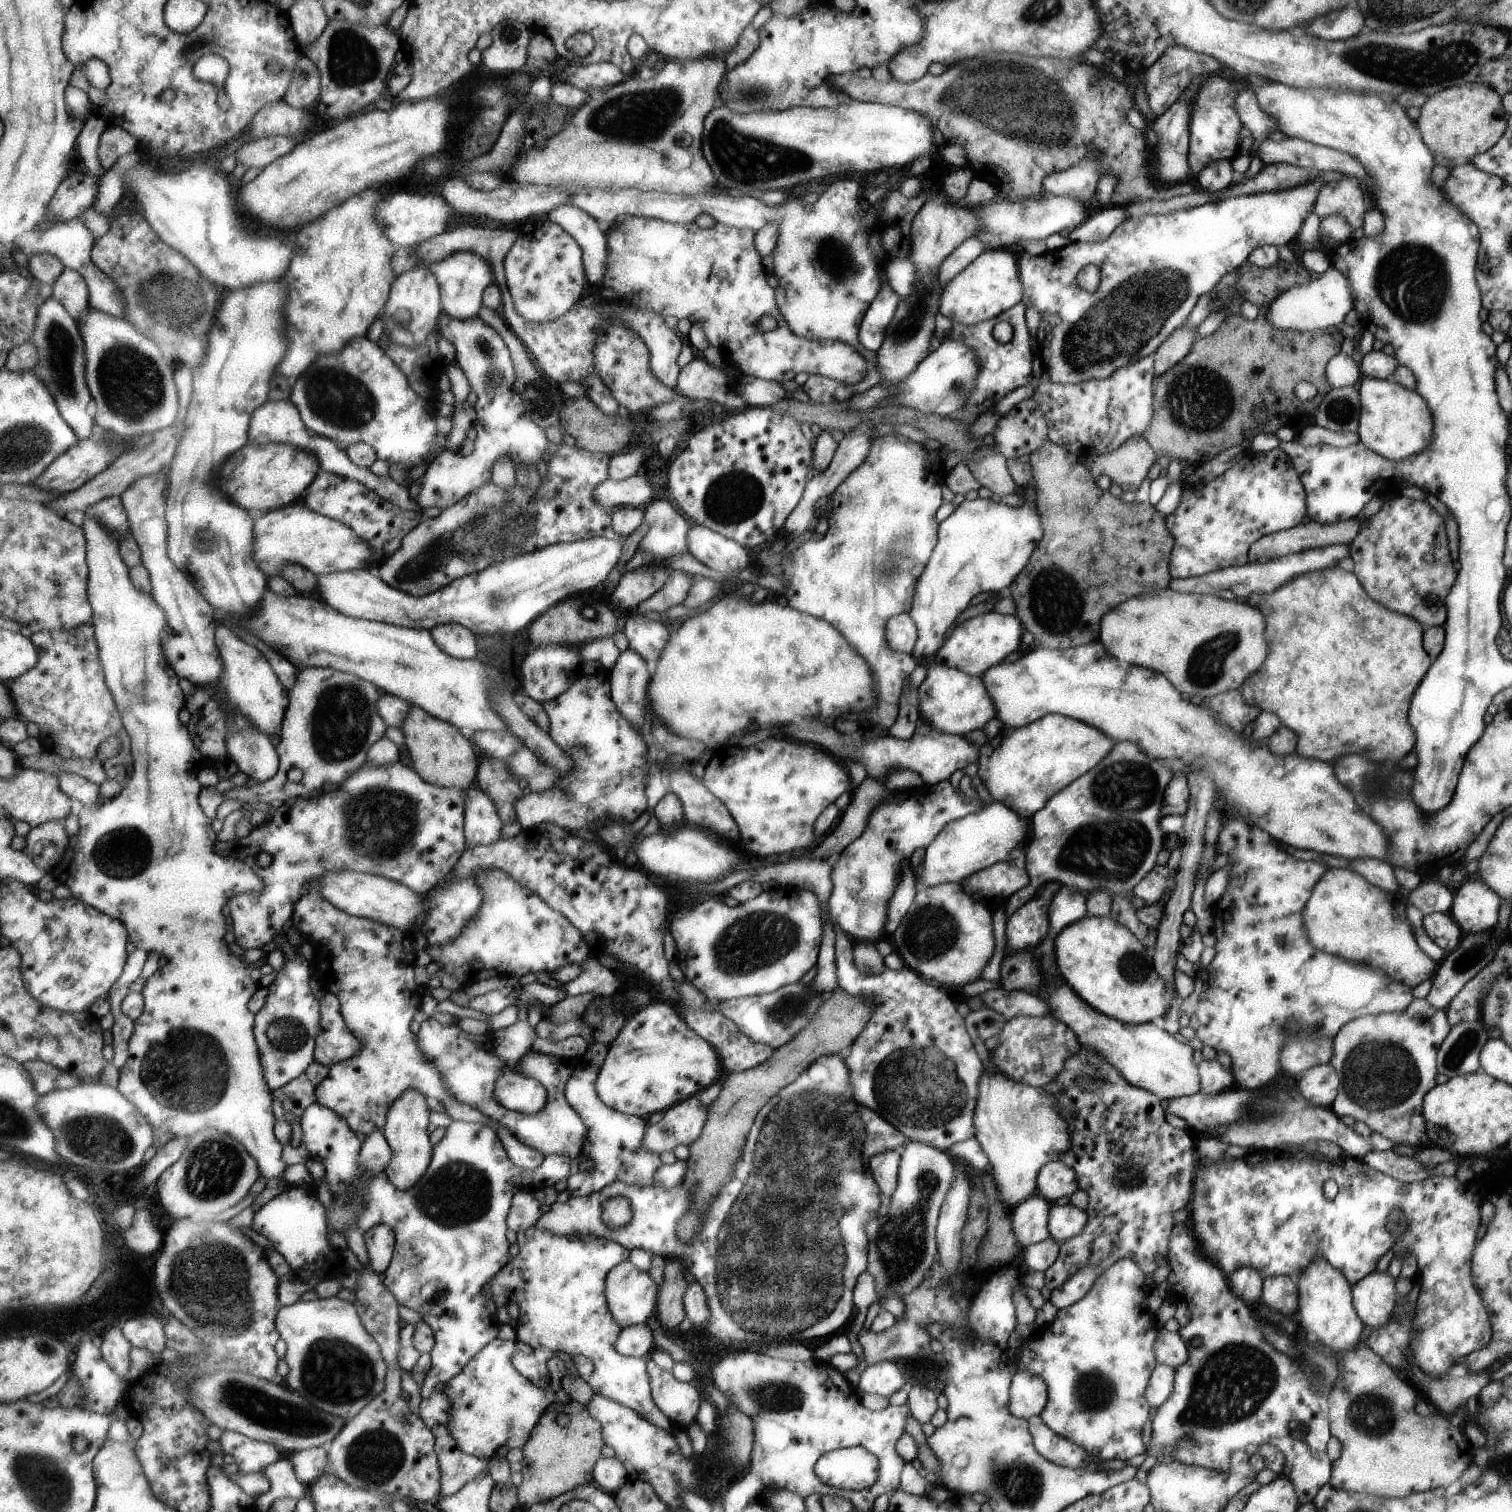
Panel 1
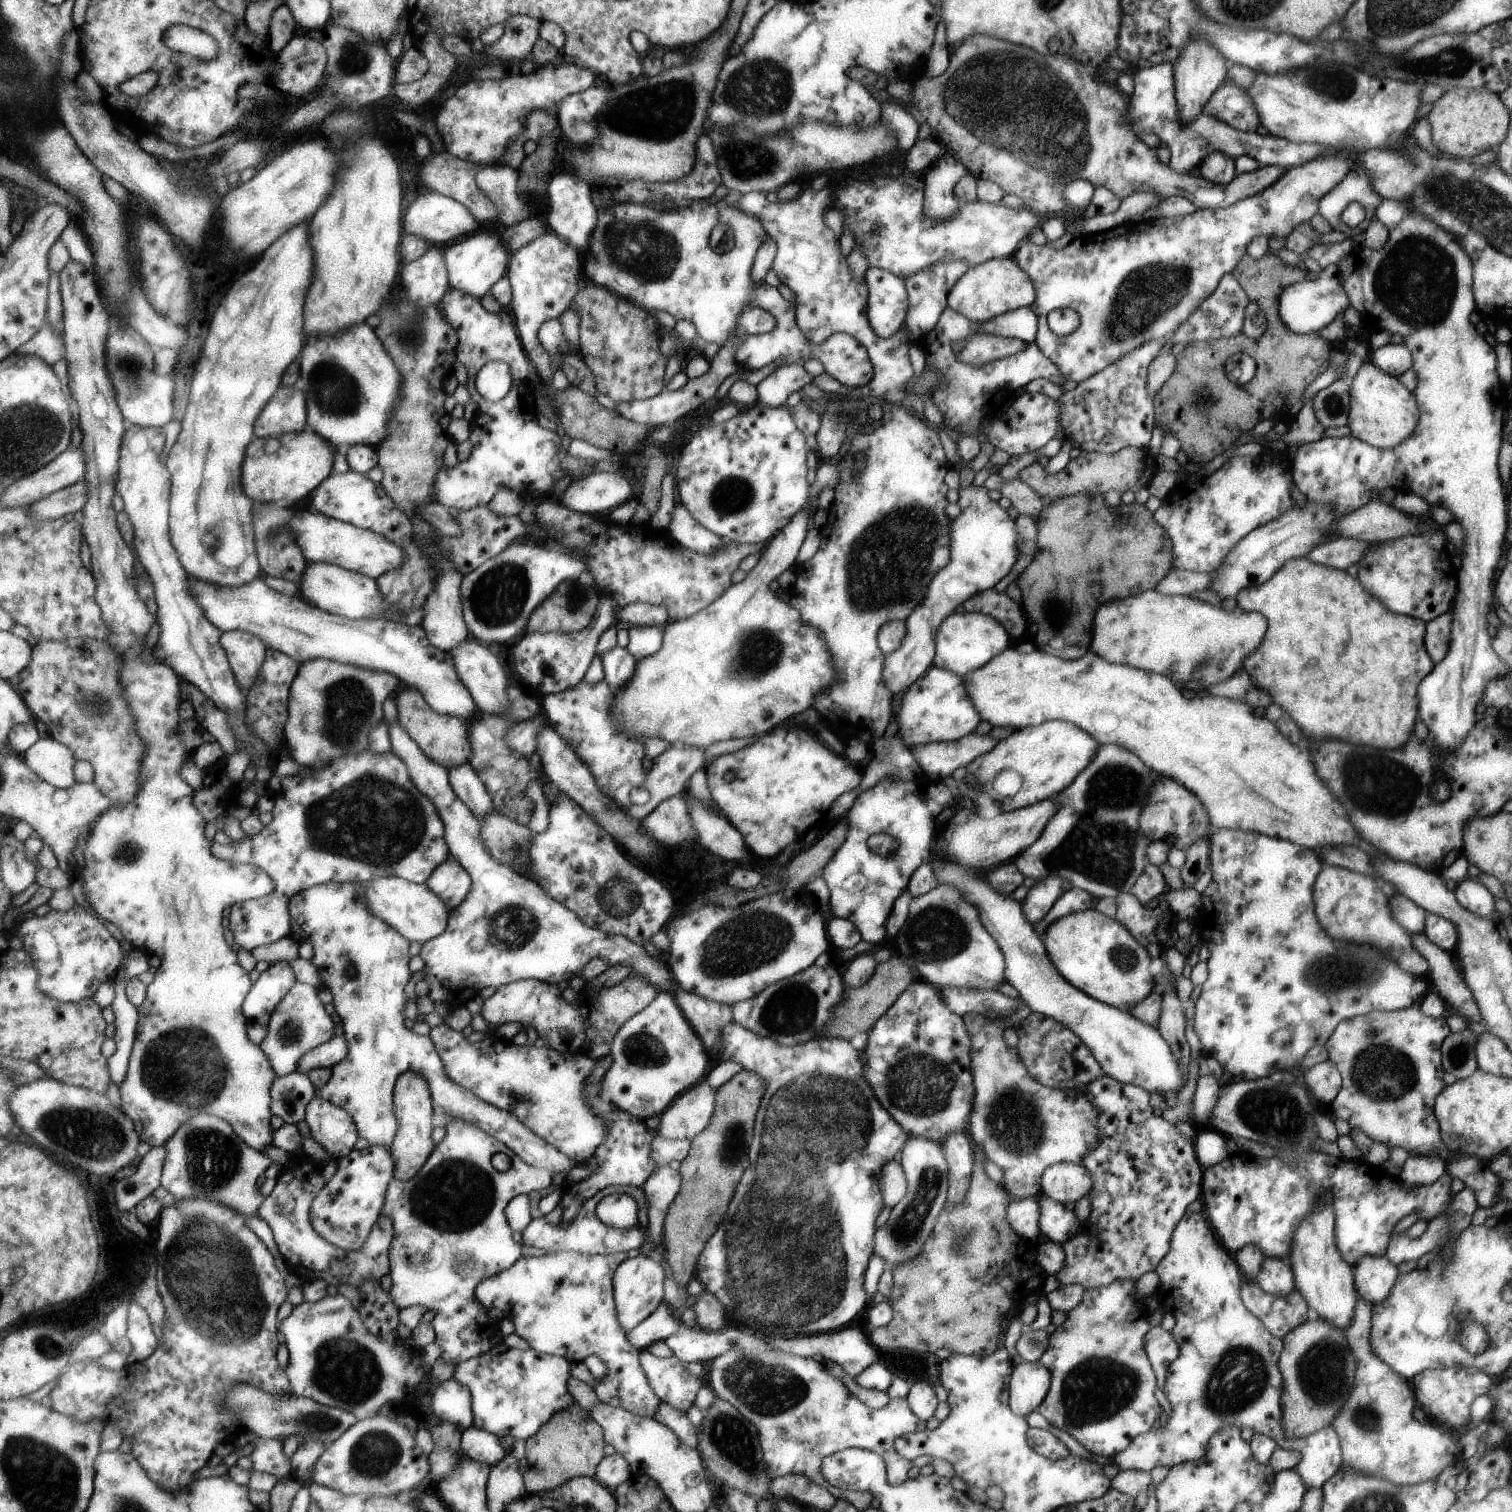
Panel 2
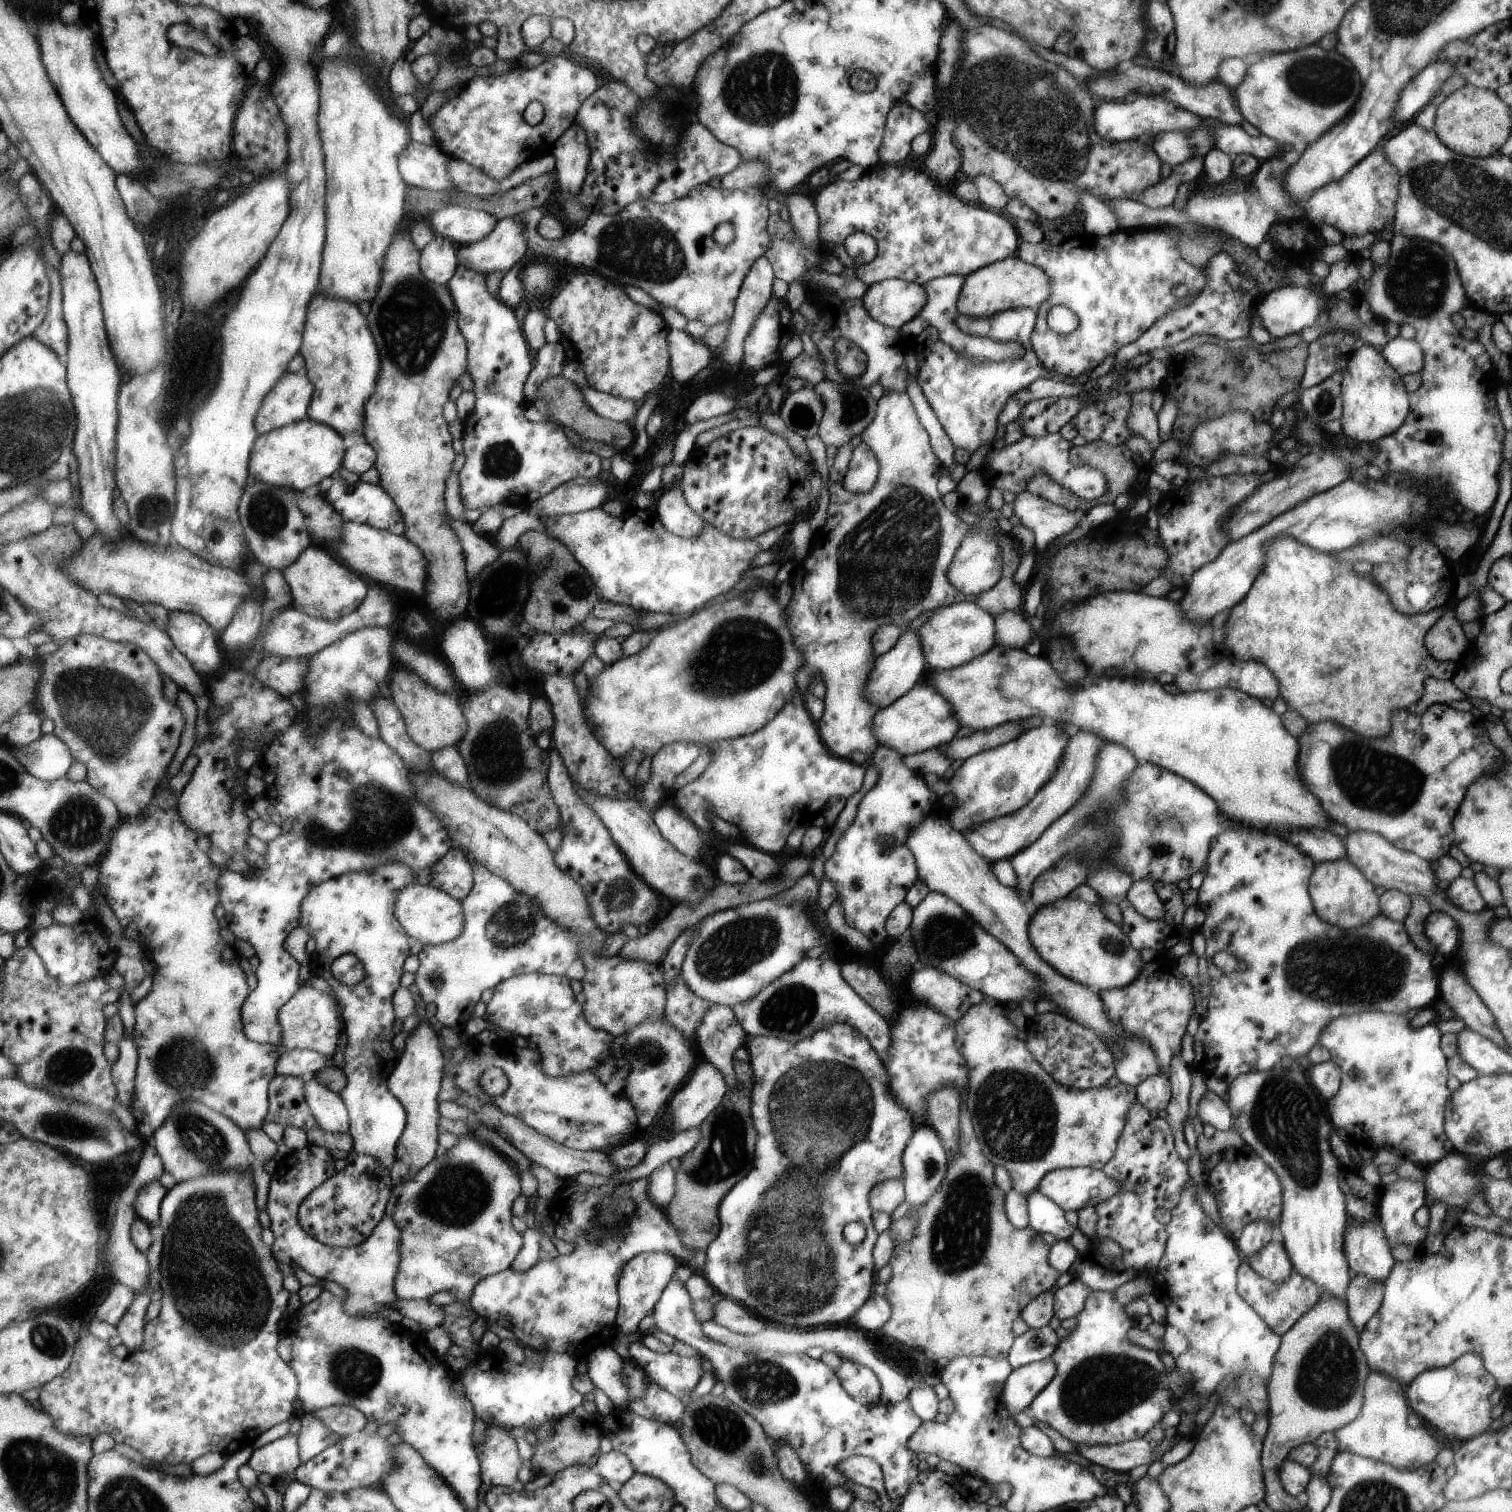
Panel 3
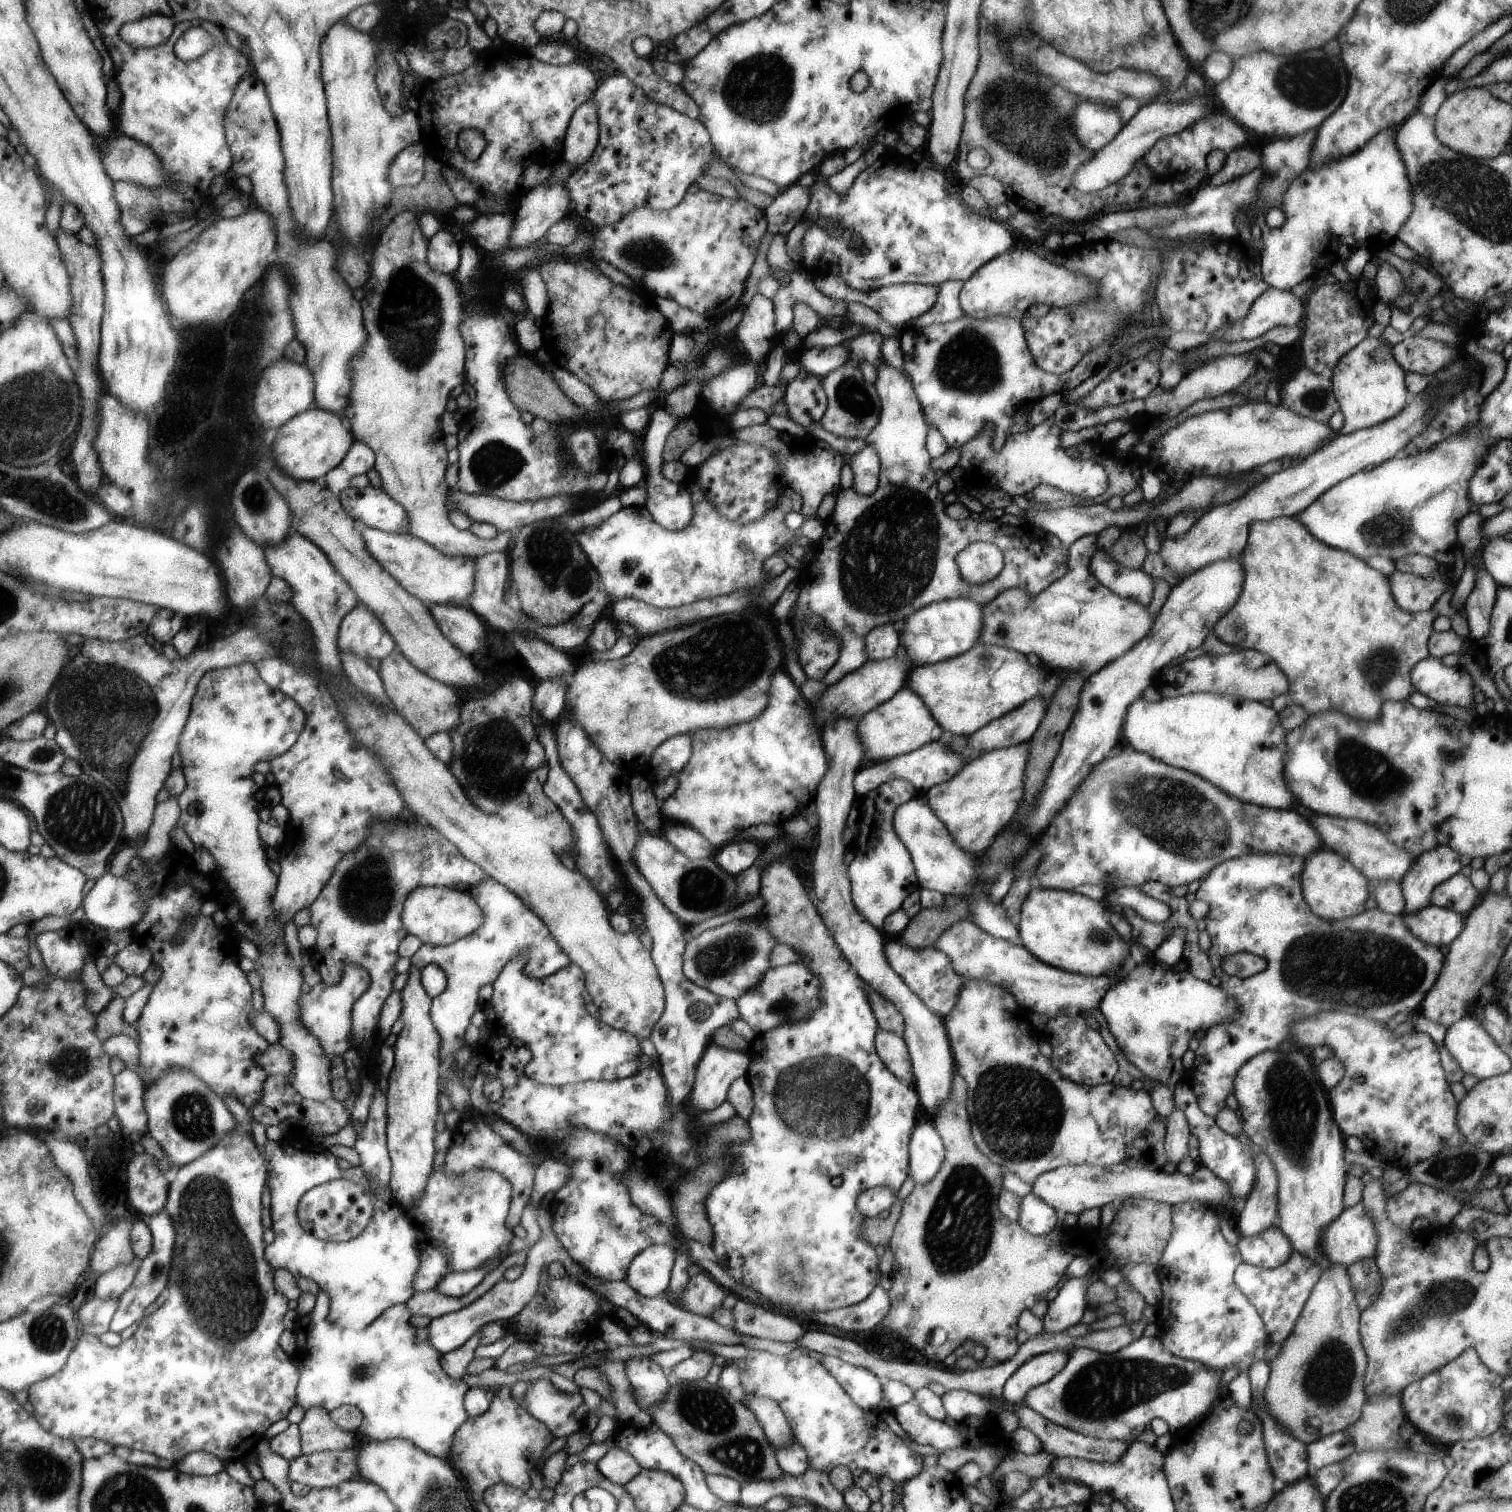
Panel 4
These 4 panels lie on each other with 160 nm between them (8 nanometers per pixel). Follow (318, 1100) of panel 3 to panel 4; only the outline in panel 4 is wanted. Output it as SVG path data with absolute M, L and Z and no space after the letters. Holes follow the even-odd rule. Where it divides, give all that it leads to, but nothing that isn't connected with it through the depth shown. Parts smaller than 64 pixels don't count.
M242 662L230 667L223 667L220 669L211 669L207 672L206 676L202 678L202 681L199 683L199 686L196 689L196 695L193 699L192 711L189 720L187 721L186 728L183 731L182 737L180 738L180 750L179 754L181 754L181 769L183 770L183 774L187 781L187 785L184 788L183 792L178 796L180 807L182 808L182 815L179 819L178 826L183 829L187 837L192 841L194 847L197 849L199 847L206 848L209 852L212 852L212 855L215 857L218 872L221 876L226 880L227 886L229 886L229 890L231 890L231 900L233 902L241 902L242 909L242 917L247 921L251 921L252 924L262 939L260 940L260 946L262 949L260 950L259 956L255 962L255 970L261 975L262 978L262 992L264 997L264 1006L263 1010L269 1011L271 1016L274 1016L281 1027L281 1038L280 1042L289 1052L294 1053L294 1070L291 1071L287 1076L291 1081L291 1084L295 1087L297 1092L300 1092L303 1095L303 1098L313 1099L317 1101L323 1102L328 1098L333 1097L333 1087L332 1087L332 1062L328 1057L326 1050L323 1048L322 1042L319 1042L319 1039L308 1031L308 1028L305 1026L305 1023L302 1021L302 1004L300 1003L301 995L301 986L303 986L303 972L301 969L299 970L299 966L297 966L297 962L295 962L295 958L291 956L287 946L285 946L285 928L282 920L278 917L278 910L274 907L274 896L276 890L278 889L278 880L279 877L273 870L271 870L271 866L269 866L269 862L271 861L267 854L267 844L265 844L262 839L262 834L260 833L260 826L263 824L261 822L261 818L259 818L259 812L263 810L263 808L269 807L267 804L267 798L265 798L265 794L267 794L268 787L259 786L256 782L253 782L253 771L255 770L257 762L261 761L270 761L275 757L278 757L280 754L286 753L298 740L305 729L305 724L307 722L307 718L305 718L305 712L303 712L303 708L299 706L299 702L295 702L291 696L287 696L281 689L276 689L272 687L270 683L266 681L262 677L262 674L259 672L256 663L252 662Z

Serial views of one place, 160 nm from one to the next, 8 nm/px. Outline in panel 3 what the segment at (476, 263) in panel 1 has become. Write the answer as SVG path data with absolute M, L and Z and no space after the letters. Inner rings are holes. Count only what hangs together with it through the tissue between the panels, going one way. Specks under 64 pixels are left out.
M512 216L501 219L494 232L482 241L461 246L458 257L460 263L487 276L491 272L509 272L529 250L524 218Z

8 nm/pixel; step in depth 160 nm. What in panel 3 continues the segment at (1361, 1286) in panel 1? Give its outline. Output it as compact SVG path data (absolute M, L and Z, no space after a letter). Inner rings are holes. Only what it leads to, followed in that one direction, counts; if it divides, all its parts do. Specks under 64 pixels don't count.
M1378 1210L1374 1221L1346 1225L1342 1251L1352 1274L1361 1273L1382 1282L1394 1260L1378 1220Z

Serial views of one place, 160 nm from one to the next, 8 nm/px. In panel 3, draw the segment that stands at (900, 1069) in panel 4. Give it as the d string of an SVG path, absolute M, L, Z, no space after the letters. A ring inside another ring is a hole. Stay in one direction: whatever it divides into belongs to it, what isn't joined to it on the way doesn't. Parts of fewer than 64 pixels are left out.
M833 956L825 960L803 957L797 965L766 984L754 997L730 1007L735 1020L751 1036L797 1042L832 1022L845 1021L860 1030L883 1063L887 1059L886 1051L892 1044L889 1022L846 982Z

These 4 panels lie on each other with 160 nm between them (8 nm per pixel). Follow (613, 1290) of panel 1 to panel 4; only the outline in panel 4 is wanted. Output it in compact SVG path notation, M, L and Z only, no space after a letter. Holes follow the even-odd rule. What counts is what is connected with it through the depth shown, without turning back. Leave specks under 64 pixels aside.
M668 1244L651 1245L630 1264L626 1281L646 1297L656 1297L670 1288L676 1250Z

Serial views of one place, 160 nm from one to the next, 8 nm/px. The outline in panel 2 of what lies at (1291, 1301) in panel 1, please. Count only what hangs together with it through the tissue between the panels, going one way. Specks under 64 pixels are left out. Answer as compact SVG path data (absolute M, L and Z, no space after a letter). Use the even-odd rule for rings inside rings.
M1265 1257L1253 1280L1272 1295L1286 1295L1294 1289L1294 1275L1285 1258Z

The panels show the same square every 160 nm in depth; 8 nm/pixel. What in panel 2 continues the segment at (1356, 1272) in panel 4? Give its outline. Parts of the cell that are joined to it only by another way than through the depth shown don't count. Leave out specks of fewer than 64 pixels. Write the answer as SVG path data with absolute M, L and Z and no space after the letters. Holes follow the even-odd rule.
M1358 1297L1354 1314L1346 1331L1348 1346L1355 1358L1355 1382L1348 1400L1332 1421L1332 1429L1342 1442L1343 1466L1357 1469L1364 1475L1375 1475L1396 1485L1412 1485L1427 1478L1435 1478L1446 1466L1461 1462L1461 1451L1449 1430L1439 1430L1415 1422L1411 1418L1413 1393L1408 1380L1391 1370L1387 1363L1371 1350L1369 1341L1371 1306L1365 1299Z

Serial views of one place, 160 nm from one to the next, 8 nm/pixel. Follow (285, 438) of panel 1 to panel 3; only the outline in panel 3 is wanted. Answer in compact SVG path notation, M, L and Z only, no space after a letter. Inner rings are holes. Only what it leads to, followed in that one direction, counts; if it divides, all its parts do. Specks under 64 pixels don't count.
M306 372L285 374L285 378L275 384L275 390L267 394L265 406L257 413L256 427L259 434L267 434L306 419L314 392L314 382Z

